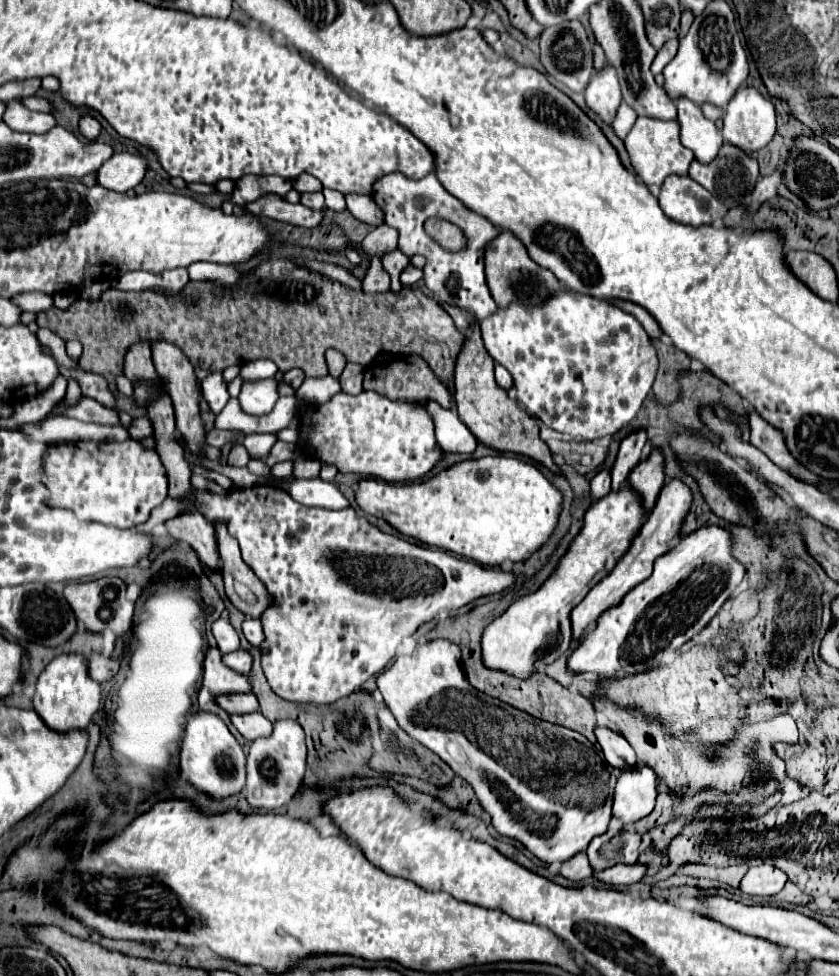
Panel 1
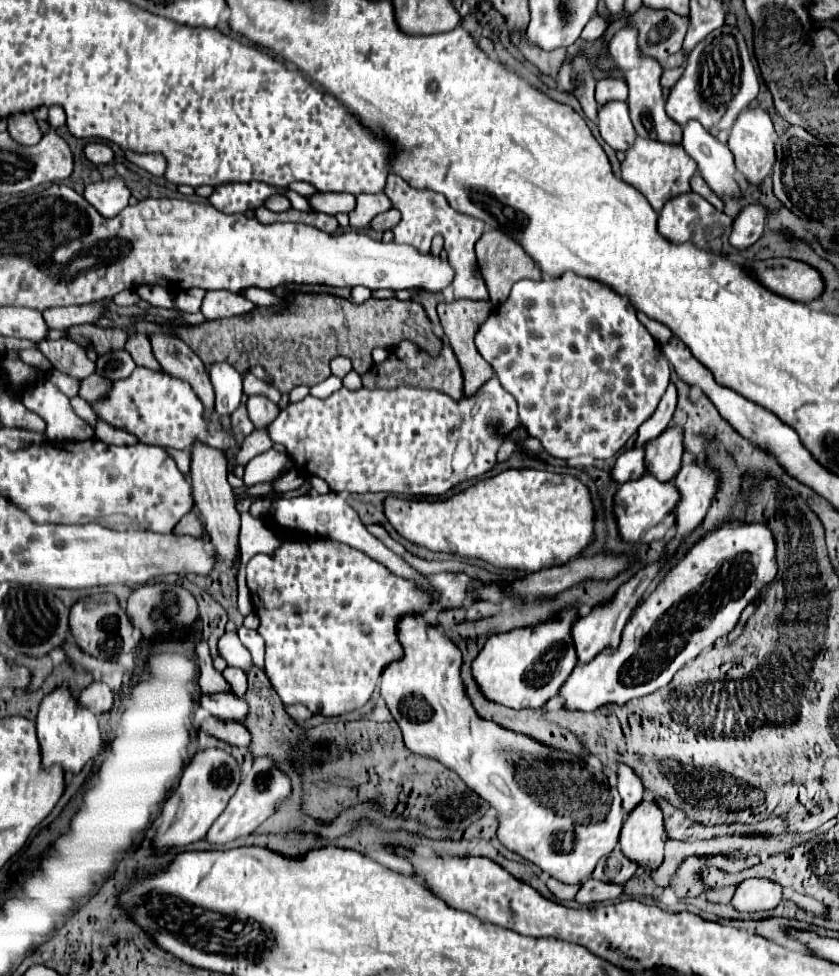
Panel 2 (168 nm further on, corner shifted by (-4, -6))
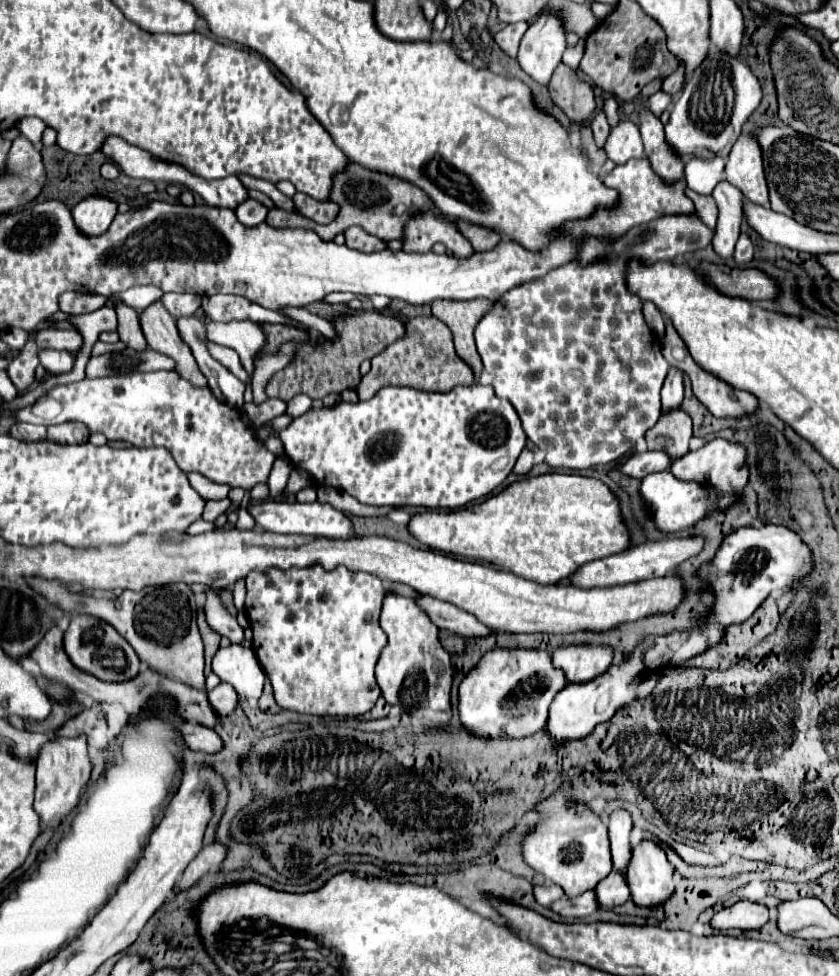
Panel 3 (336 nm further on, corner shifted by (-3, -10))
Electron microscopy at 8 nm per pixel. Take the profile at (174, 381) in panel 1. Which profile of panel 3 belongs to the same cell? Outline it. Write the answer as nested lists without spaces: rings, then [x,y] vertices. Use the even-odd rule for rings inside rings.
[[[155,301],[141,313],[141,327],[149,349],[163,353],[175,361],[175,371],[195,387],[207,387],[205,375],[199,371],[191,349],[183,343],[175,319],[161,301]]]

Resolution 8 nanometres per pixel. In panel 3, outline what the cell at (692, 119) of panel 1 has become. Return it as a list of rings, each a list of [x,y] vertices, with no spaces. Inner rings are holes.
[[[721,181],[713,189],[711,197],[719,207],[719,221],[713,237],[713,249],[721,257],[731,257],[743,221],[743,193],[729,181]]]

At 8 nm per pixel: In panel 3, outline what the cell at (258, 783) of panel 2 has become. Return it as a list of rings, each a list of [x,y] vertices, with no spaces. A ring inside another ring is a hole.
[[[213,841],[213,843],[205,845],[205,847],[197,853],[197,857],[189,863],[189,867],[185,869],[181,881],[175,885],[175,891],[177,891],[177,889],[187,889],[187,887],[191,887],[191,885],[193,885],[201,875],[205,875],[211,867],[219,867],[219,865],[223,863],[227,851],[229,851],[227,845],[223,845],[223,843],[219,843],[219,841]]]

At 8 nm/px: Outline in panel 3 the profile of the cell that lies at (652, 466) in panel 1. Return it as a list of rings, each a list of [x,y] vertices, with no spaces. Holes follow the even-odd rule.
[[[681,409],[661,415],[657,425],[645,433],[647,449],[661,449],[673,461],[683,457],[689,451],[691,439],[691,419]]]

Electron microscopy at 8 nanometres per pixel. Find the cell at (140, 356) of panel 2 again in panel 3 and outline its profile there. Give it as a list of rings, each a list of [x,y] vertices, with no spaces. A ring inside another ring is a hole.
[[[119,303],[115,307],[115,311],[117,311],[117,319],[119,319],[117,331],[119,331],[121,341],[135,351],[145,351],[147,341],[145,341],[145,335],[141,331],[141,325],[139,325],[139,313],[135,309],[127,307],[125,303]]]

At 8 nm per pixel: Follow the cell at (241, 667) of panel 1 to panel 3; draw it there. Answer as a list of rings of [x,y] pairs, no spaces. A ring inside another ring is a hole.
[[[219,683],[213,691],[209,691],[209,703],[213,703],[217,715],[225,717],[237,707],[237,691],[229,683]]]

